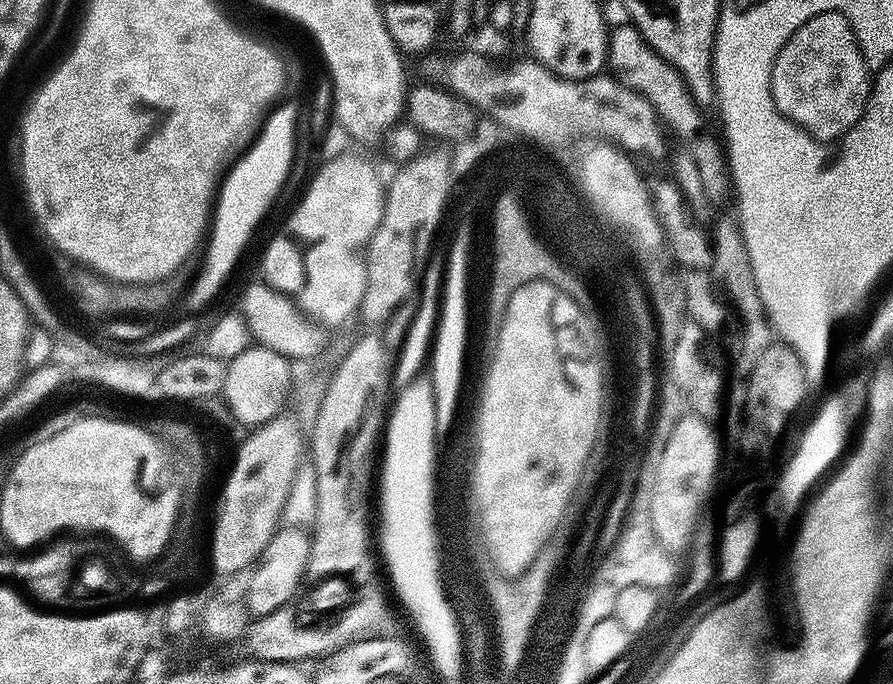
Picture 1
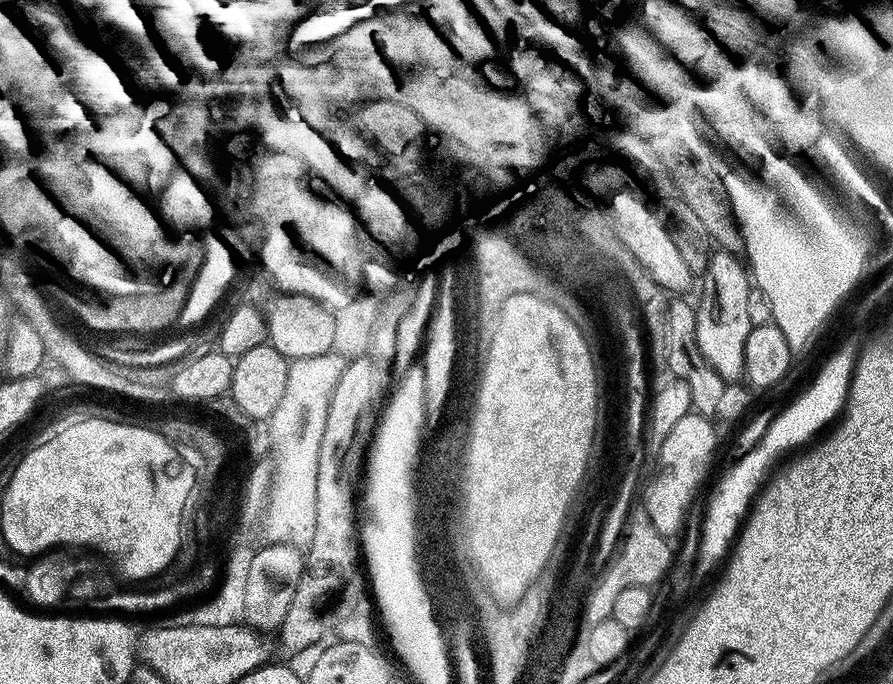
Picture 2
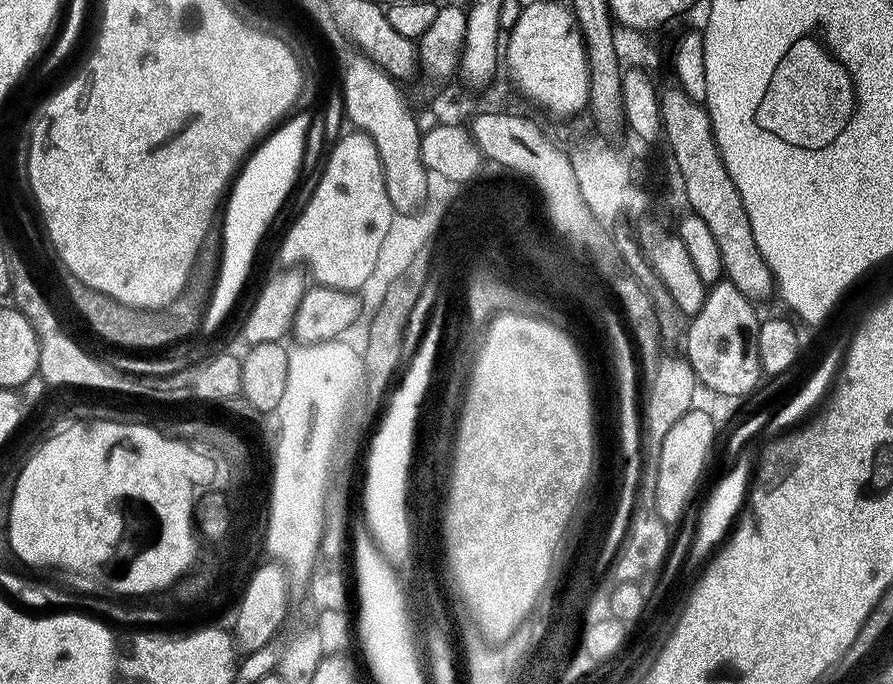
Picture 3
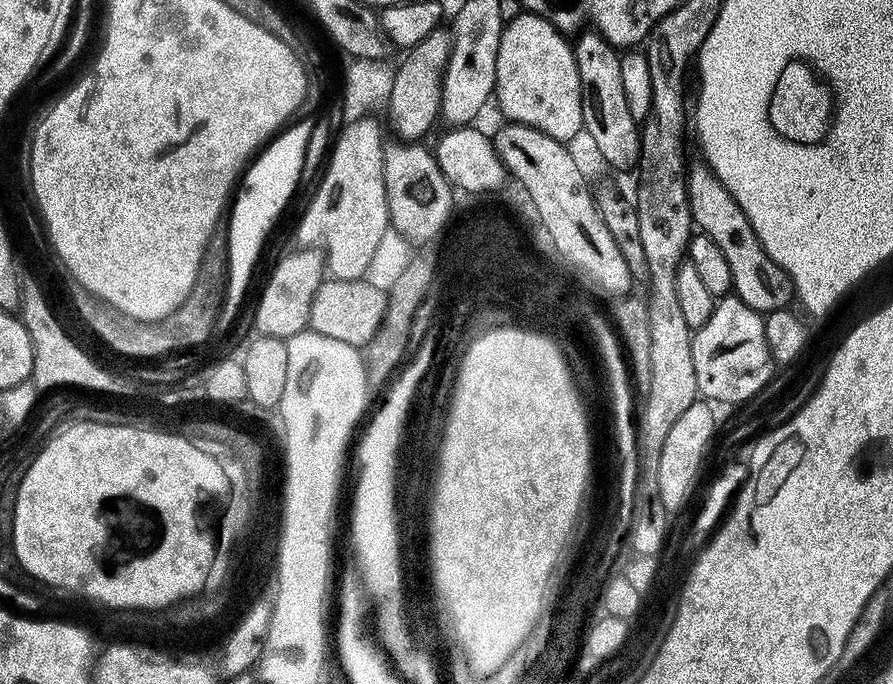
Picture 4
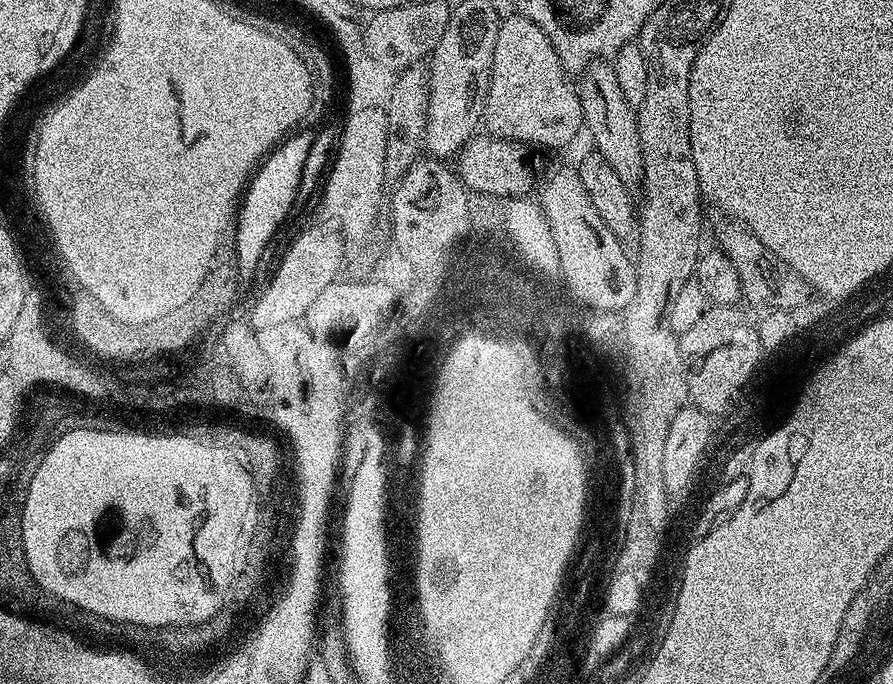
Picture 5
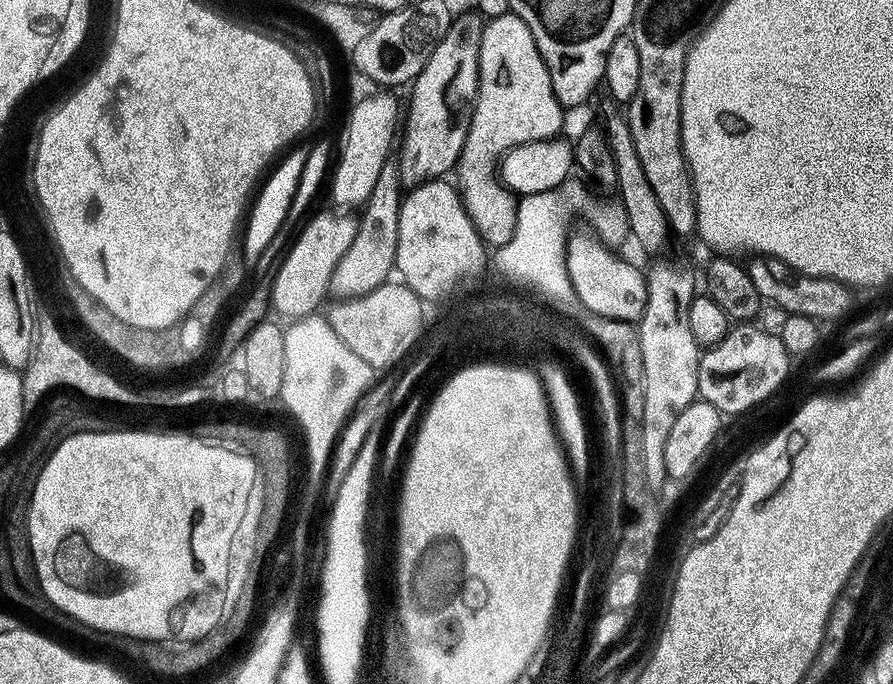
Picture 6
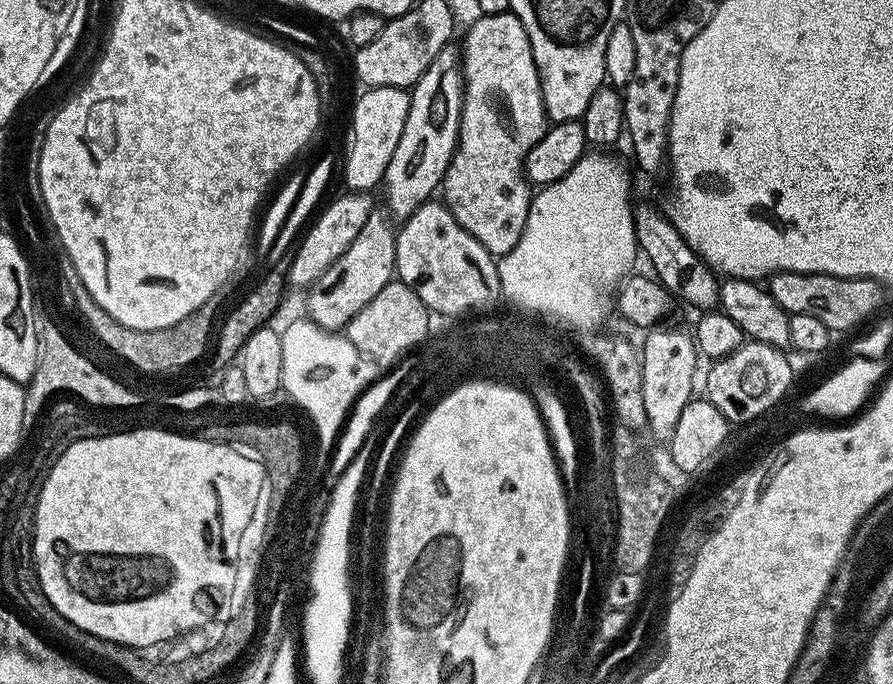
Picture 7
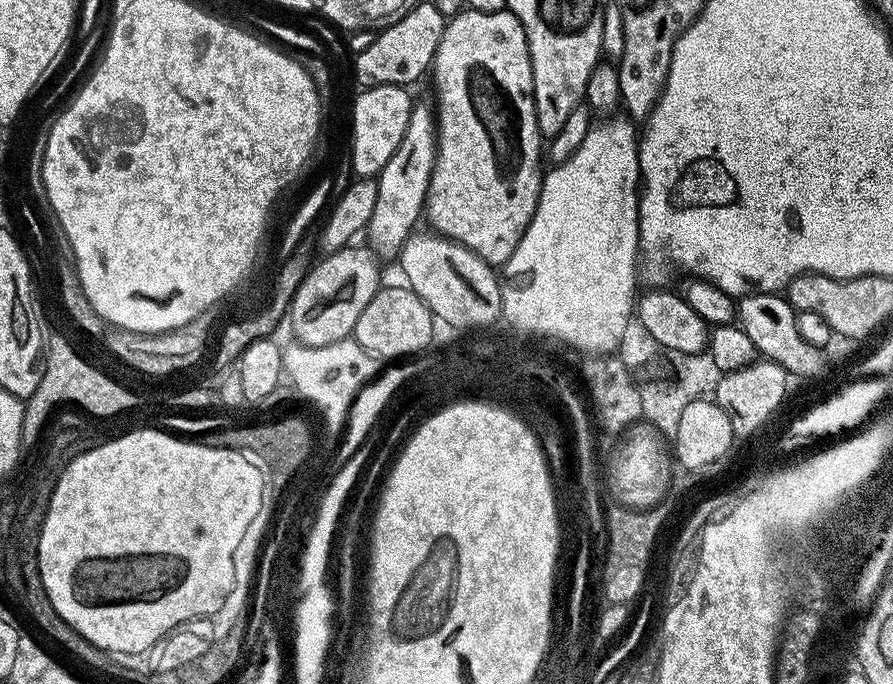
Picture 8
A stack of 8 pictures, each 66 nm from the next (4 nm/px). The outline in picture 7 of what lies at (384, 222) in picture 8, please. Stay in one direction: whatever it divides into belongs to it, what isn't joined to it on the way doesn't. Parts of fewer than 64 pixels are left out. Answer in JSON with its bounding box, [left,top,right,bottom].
[382,44,464,220]

